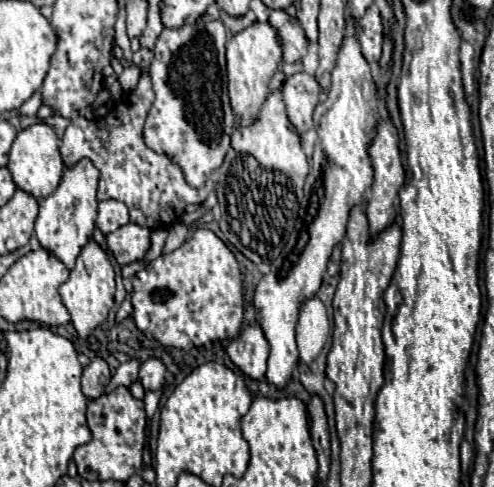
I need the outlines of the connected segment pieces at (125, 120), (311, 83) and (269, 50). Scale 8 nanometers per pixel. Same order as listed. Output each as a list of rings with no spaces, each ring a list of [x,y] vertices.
[[[141,75],[135,91],[125,93],[125,97],[117,103],[111,117],[103,119],[71,119],[69,127],[63,135],[61,157],[65,167],[75,165],[83,157],[89,159],[99,169],[99,191],[97,199],[117,199],[123,201],[129,209],[131,223],[137,223],[147,229],[167,229],[183,215],[189,203],[203,203],[213,189],[213,183],[207,183],[205,189],[191,189],[181,168],[173,163],[165,154],[153,153],[145,147],[143,139],[143,123],[147,117],[147,109],[153,103],[153,85],[149,75]]]
[[[295,73],[285,79],[283,101],[287,107],[287,117],[299,133],[305,133],[313,127],[313,109],[319,103],[319,83],[313,75]]]
[[[253,23],[245,31],[227,41],[227,81],[229,101],[239,125],[251,125],[259,117],[259,109],[267,99],[269,81],[281,63],[279,35],[269,23]]]

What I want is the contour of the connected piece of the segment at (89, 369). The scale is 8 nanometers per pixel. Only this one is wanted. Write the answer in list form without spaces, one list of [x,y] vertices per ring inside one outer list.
[[[95,357],[85,369],[83,369],[83,377],[81,377],[81,387],[83,387],[83,395],[91,401],[97,399],[99,395],[103,395],[103,391],[107,389],[111,381],[111,373],[107,363],[101,357]]]

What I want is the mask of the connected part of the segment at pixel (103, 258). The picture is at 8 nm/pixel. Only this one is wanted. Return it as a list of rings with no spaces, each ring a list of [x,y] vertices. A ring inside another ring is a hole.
[[[93,239],[83,247],[69,279],[59,287],[59,295],[71,315],[71,323],[73,323],[77,335],[81,339],[87,339],[91,335],[91,331],[95,331],[95,327],[99,327],[107,319],[107,313],[113,307],[115,273],[107,259],[107,253]]]

